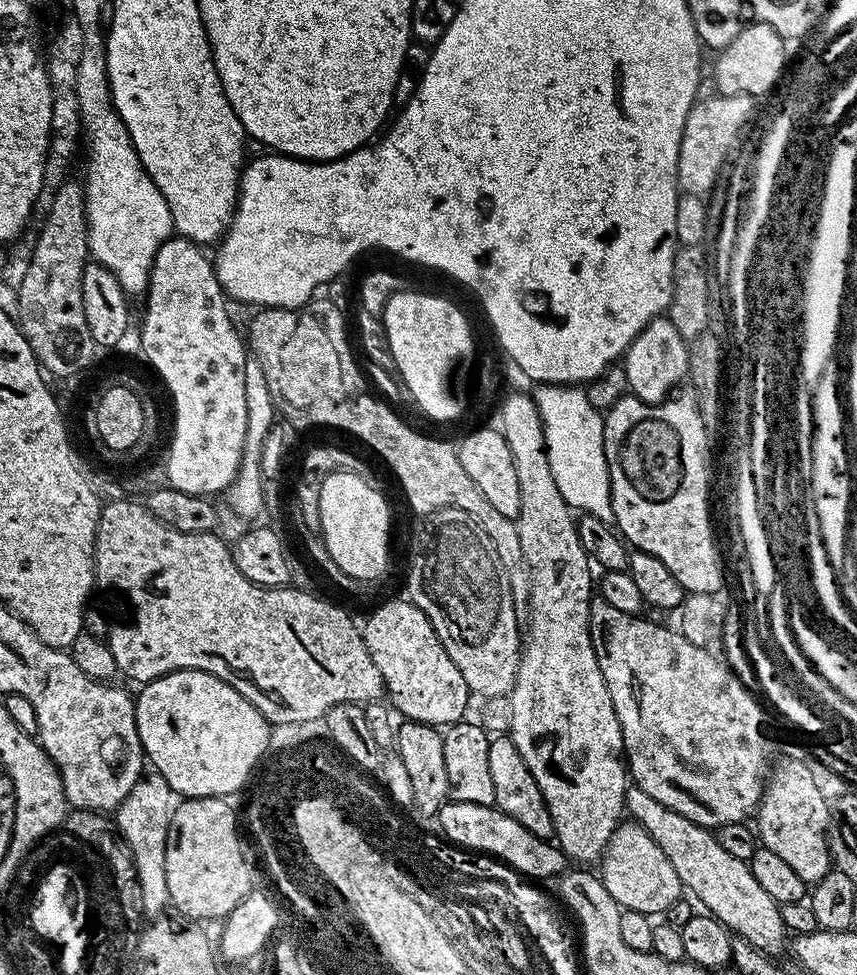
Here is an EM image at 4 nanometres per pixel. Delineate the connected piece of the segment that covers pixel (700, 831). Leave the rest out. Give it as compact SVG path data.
M629 787L626 812L633 821L648 829L666 858L670 858L670 866L674 866L681 885L687 891L689 888L733 937L741 936L760 951L774 953L780 939L786 936L781 905L770 898L762 886L758 886L758 878L754 878L749 861L734 858L734 854L722 850L719 839L709 829L690 822L690 818L674 810L664 808L662 802L654 802L654 798L650 798L650 794L641 788Z

